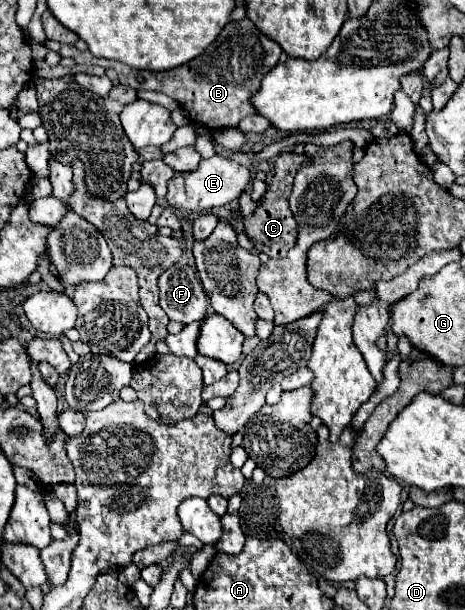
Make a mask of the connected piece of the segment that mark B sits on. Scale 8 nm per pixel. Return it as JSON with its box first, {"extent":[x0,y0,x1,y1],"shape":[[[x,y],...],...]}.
{"extent":[44,19,282,129],"shape":[[[242,19],[238,23],[230,21],[224,31],[220,33],[220,39],[204,51],[204,55],[198,55],[190,63],[170,69],[170,71],[144,71],[144,83],[138,81],[138,71],[128,69],[122,63],[116,61],[104,61],[98,57],[92,57],[88,51],[80,53],[74,45],[64,45],[46,39],[44,45],[50,51],[56,51],[60,57],[72,57],[78,65],[102,65],[102,67],[114,67],[118,71],[120,83],[130,85],[136,91],[162,91],[174,101],[180,103],[180,107],[186,111],[190,121],[204,125],[208,129],[224,129],[224,127],[238,127],[238,123],[248,117],[256,115],[256,107],[252,105],[254,93],[260,89],[260,83],[268,71],[272,71],[282,55],[282,49],[276,41],[266,37],[250,19]]]}

